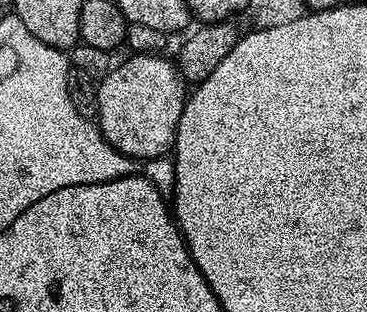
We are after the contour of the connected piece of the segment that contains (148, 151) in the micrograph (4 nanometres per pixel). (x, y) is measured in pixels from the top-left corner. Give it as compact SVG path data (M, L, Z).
M130 54L123 64L115 63L107 76L97 81L98 110L96 123L104 138L118 152L131 160L145 162L165 157L171 151L174 135L180 126L180 114L188 95L188 85L182 78L178 65L173 59L165 60L162 54Z

